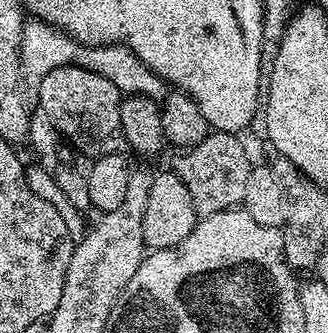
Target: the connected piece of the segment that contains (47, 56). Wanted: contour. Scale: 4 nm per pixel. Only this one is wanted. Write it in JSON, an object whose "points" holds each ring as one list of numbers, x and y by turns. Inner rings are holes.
{"points":[[32,18,23,25,21,46,19,48,19,65,28,77,33,81,41,80,44,74,48,74,52,70,56,70,60,66,80,66,86,70,92,70,96,74,100,74,100,78,108,78,108,82,112,82,112,86,116,86,119,92,126,96,151,96,155,95,152,85,146,84,146,76,151,75,150,68,144,66,144,62,140,62,140,58,136,58,136,54,131,48,125,44,81,44,78,40,64,32,59,32,52,24,45,24,44,21]]}

